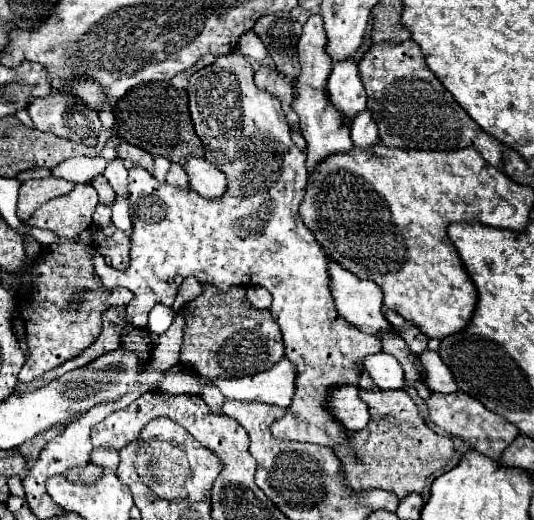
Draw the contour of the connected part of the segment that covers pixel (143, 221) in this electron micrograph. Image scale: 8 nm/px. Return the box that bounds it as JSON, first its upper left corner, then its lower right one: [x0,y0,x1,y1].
[89,50,382,448]

